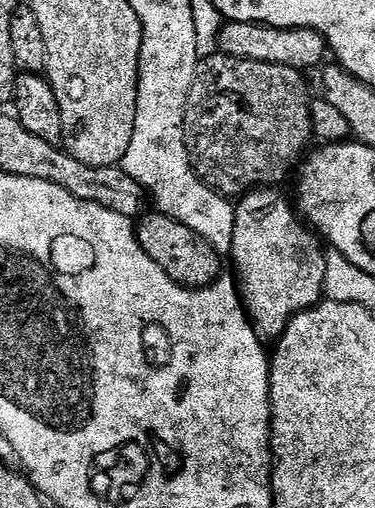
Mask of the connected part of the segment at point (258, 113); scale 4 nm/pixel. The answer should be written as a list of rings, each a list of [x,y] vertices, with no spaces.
[[[218,52],[212,54],[212,58],[204,57],[195,70],[195,79],[193,80],[191,91],[187,97],[187,113],[183,116],[183,135],[187,141],[187,151],[191,157],[191,164],[195,167],[195,174],[199,179],[201,179],[209,189],[215,190],[224,196],[232,196],[231,194],[235,194],[234,196],[242,196],[252,188],[266,187],[268,185],[266,182],[281,181],[291,169],[294,171],[296,167],[300,165],[301,159],[308,153],[307,145],[313,142],[313,131],[311,128],[311,103],[313,98],[312,95],[307,95],[307,82],[303,79],[306,77],[298,70],[294,70],[288,66],[278,66],[272,62],[229,58],[226,54]]]

